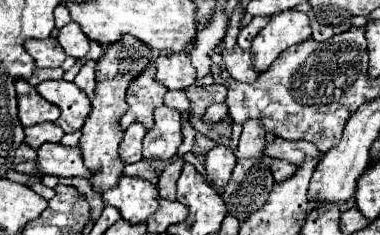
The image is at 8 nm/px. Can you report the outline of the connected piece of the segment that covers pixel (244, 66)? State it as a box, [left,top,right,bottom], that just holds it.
[222,47,258,83]

